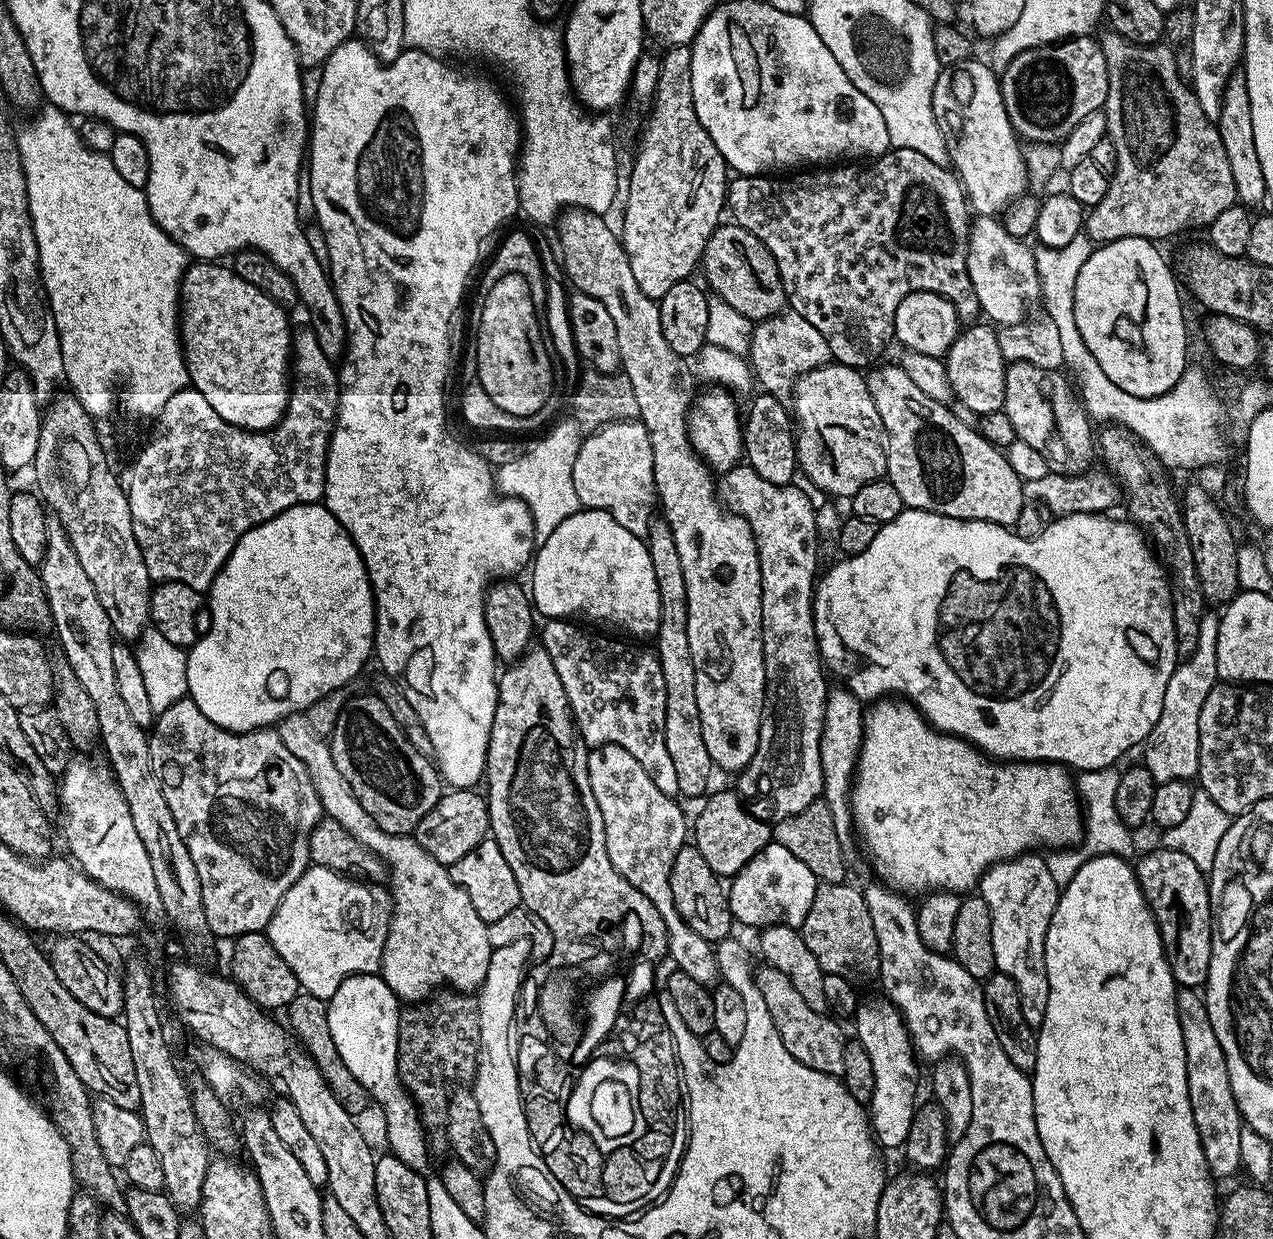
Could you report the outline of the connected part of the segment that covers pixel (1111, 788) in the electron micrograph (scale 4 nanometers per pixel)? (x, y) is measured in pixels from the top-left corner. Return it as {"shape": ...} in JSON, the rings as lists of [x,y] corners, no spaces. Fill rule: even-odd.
{"shape":[[[1115,767],[1079,773],[1076,780],[1076,790],[1086,809],[1084,838],[1071,848],[1058,848],[1047,853],[1048,869],[1056,884],[1061,886],[1068,884],[1070,878],[1074,878],[1074,874],[1078,874],[1078,870],[1092,856],[1127,857],[1129,855],[1128,836],[1130,836],[1130,830],[1124,825],[1122,818],[1118,818],[1118,806],[1115,802],[1119,781],[1120,772]]]}

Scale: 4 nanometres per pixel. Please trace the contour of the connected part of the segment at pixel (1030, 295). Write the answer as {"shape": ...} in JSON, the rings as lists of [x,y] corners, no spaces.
{"shape":[[[976,216],[971,221],[968,233],[968,273],[974,292],[978,294],[981,313],[993,325],[1023,324],[1029,315],[1028,303],[1041,299],[1036,254],[1026,245],[1024,240],[1014,238],[1014,234],[1010,234],[995,216]]]}

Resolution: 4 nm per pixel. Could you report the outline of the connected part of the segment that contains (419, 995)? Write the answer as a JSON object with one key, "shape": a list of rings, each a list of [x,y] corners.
{"shape":[[[297,714],[287,716],[278,725],[278,731],[282,738],[282,746],[306,766],[310,778],[314,782],[314,790],[320,799],[323,815],[329,820],[338,822],[342,830],[350,830],[362,846],[366,846],[374,855],[384,861],[390,873],[390,899],[392,902],[392,921],[388,927],[388,937],[384,947],[384,958],[381,964],[384,980],[390,986],[396,999],[401,1002],[419,1002],[428,999],[434,992],[448,989],[454,992],[475,993],[484,984],[486,970],[490,970],[490,958],[492,957],[492,943],[488,937],[488,924],[474,910],[474,902],[452,880],[452,873],[443,864],[439,864],[433,856],[426,854],[422,846],[416,841],[415,835],[391,836],[366,814],[362,808],[362,802],[354,798],[354,790],[350,790],[350,782],[342,778],[337,763],[334,762],[331,743],[325,737],[319,736],[310,726],[307,715]]]}

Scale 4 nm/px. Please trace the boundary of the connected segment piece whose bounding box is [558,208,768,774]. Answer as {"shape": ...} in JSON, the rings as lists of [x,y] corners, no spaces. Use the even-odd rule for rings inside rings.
{"shape":[[[570,208],[560,213],[558,217],[558,225],[560,224],[560,256],[564,259],[564,272],[568,275],[568,280],[573,285],[571,286],[575,291],[578,292],[585,292],[586,294],[590,294],[590,298],[598,298],[598,302],[602,302],[602,306],[606,306],[606,310],[610,314],[610,318],[614,322],[614,326],[618,330],[618,354],[620,355],[620,363],[622,365],[622,371],[624,375],[630,378],[630,386],[634,386],[634,395],[638,401],[638,410],[640,411],[640,423],[646,426],[646,430],[650,434],[650,450],[654,450],[654,482],[656,483],[656,495],[658,497],[658,504],[659,507],[662,509],[664,507],[664,512],[662,512],[662,518],[668,523],[670,526],[670,530],[674,534],[674,543],[678,546],[678,559],[682,561],[682,574],[686,578],[686,606],[688,607],[688,617],[686,618],[686,635],[690,637],[690,658],[694,658],[694,674],[696,677],[694,678],[694,691],[698,698],[698,714],[700,719],[702,719],[702,732],[703,737],[706,741],[706,750],[709,751],[711,760],[713,765],[717,769],[724,769],[730,772],[737,773],[743,771],[745,766],[747,766],[750,762],[750,758],[754,756],[754,752],[757,750],[758,738],[760,737],[760,730],[761,730],[761,718],[764,716],[764,697],[768,691],[768,679],[766,678],[766,666],[764,665],[764,619],[762,618],[762,598],[764,597],[764,579],[762,578],[762,570],[760,569],[760,555],[758,554],[758,546],[756,545],[756,536],[750,530],[750,526],[746,522],[746,518],[742,518],[741,516],[736,515],[735,512],[728,511],[727,508],[724,507],[723,504],[720,503],[718,499],[718,484],[717,481],[714,479],[714,473],[711,468],[708,467],[707,464],[704,463],[704,459],[702,459],[695,450],[692,449],[692,443],[690,442],[690,438],[688,437],[688,433],[690,431],[688,427],[688,417],[691,413],[693,403],[698,395],[698,387],[696,388],[696,380],[692,377],[692,370],[694,374],[694,368],[692,368],[687,359],[683,356],[679,356],[678,354],[674,354],[674,350],[670,350],[670,342],[666,342],[666,334],[662,334],[662,318],[660,317],[660,305],[657,301],[652,300],[646,294],[642,294],[642,286],[638,286],[637,280],[634,279],[634,273],[630,270],[630,258],[626,254],[626,250],[624,249],[624,241],[618,235],[617,229],[616,232],[614,229],[611,228],[610,225],[607,224],[605,217],[603,215],[588,212],[584,208]]]}

